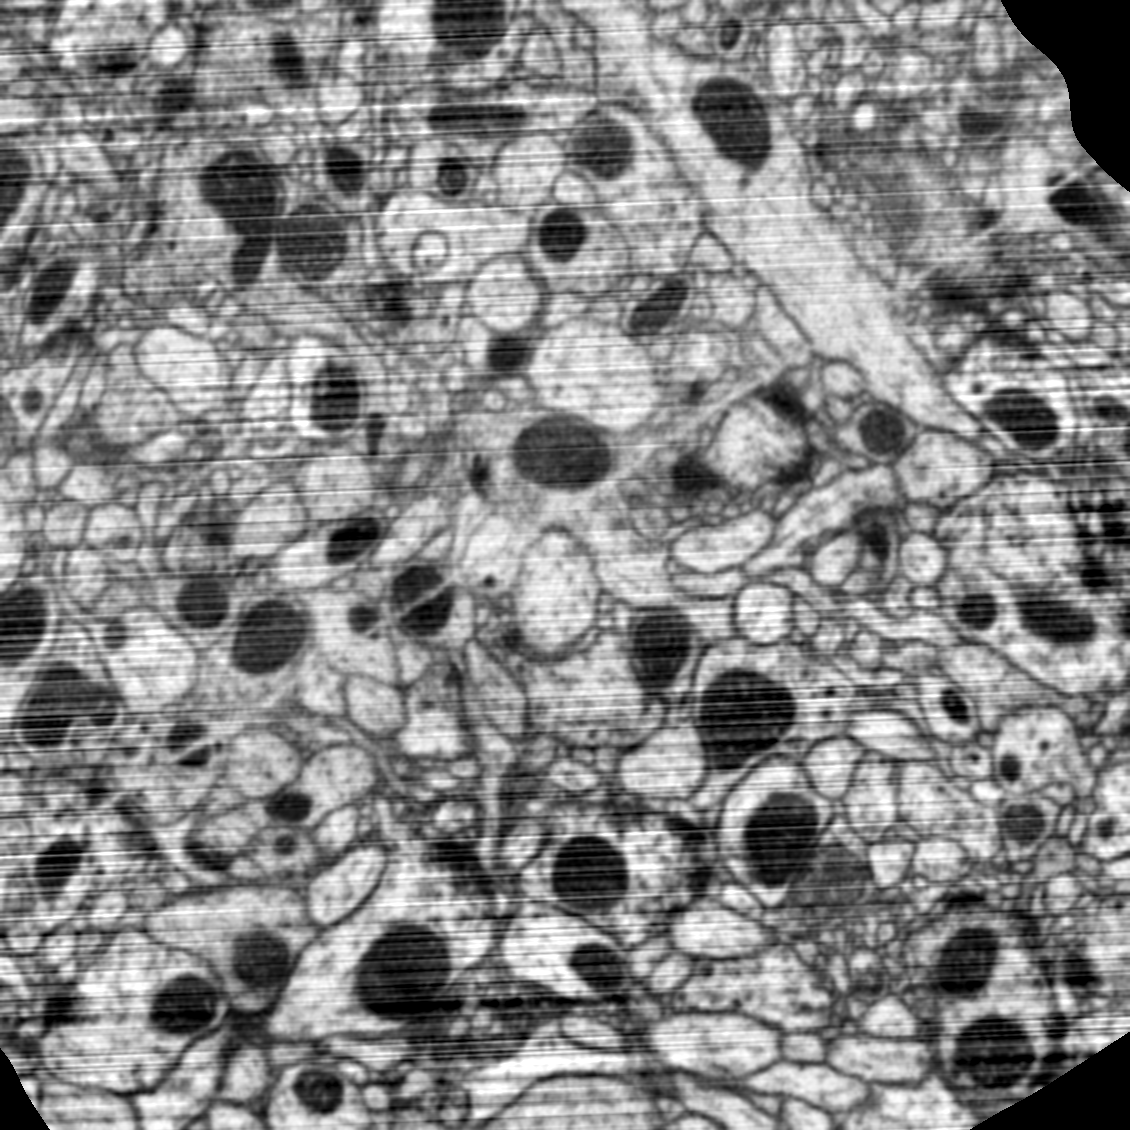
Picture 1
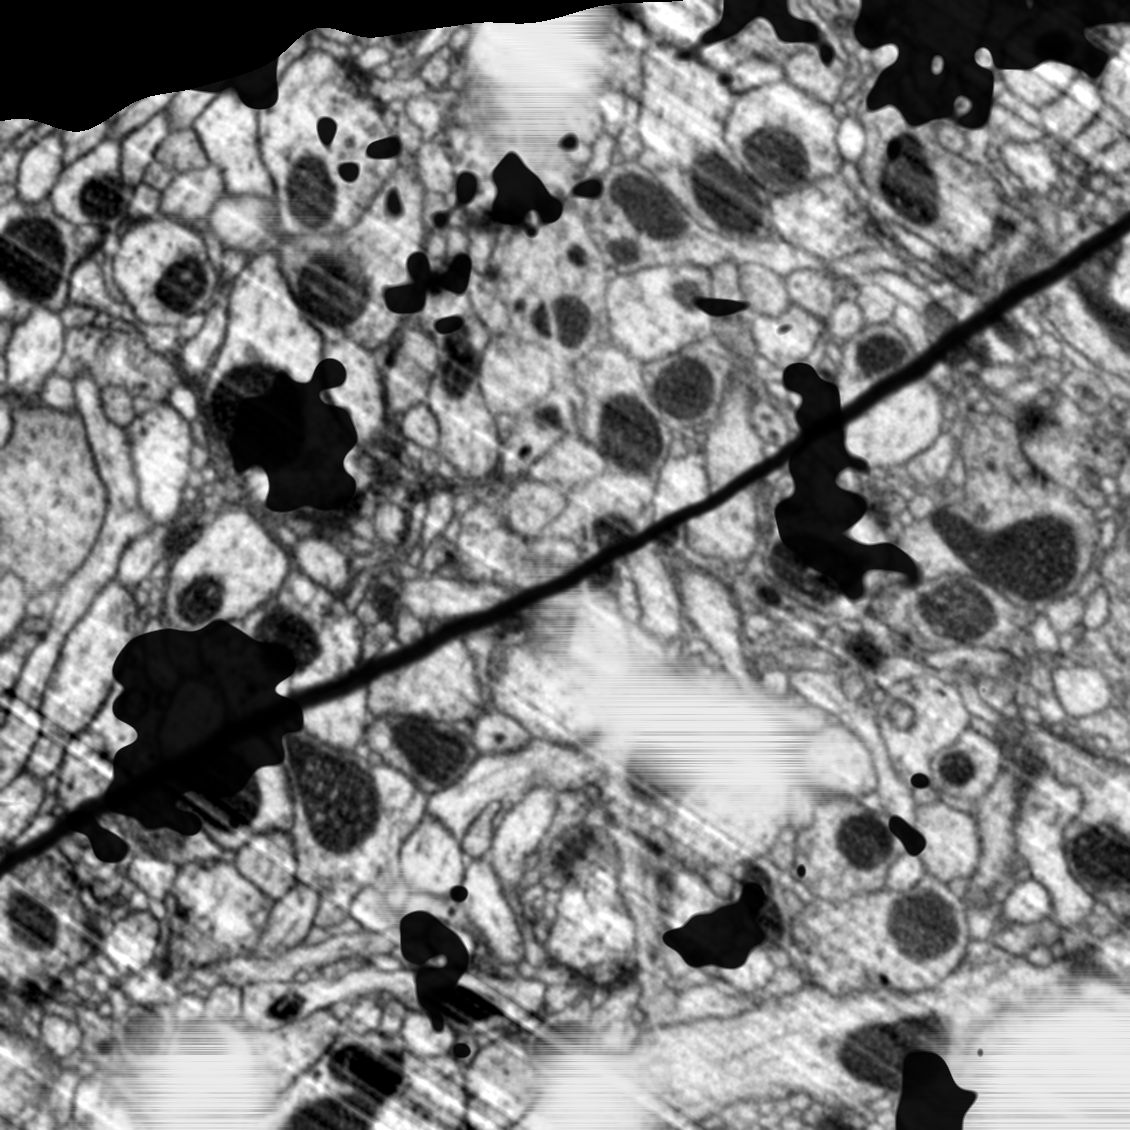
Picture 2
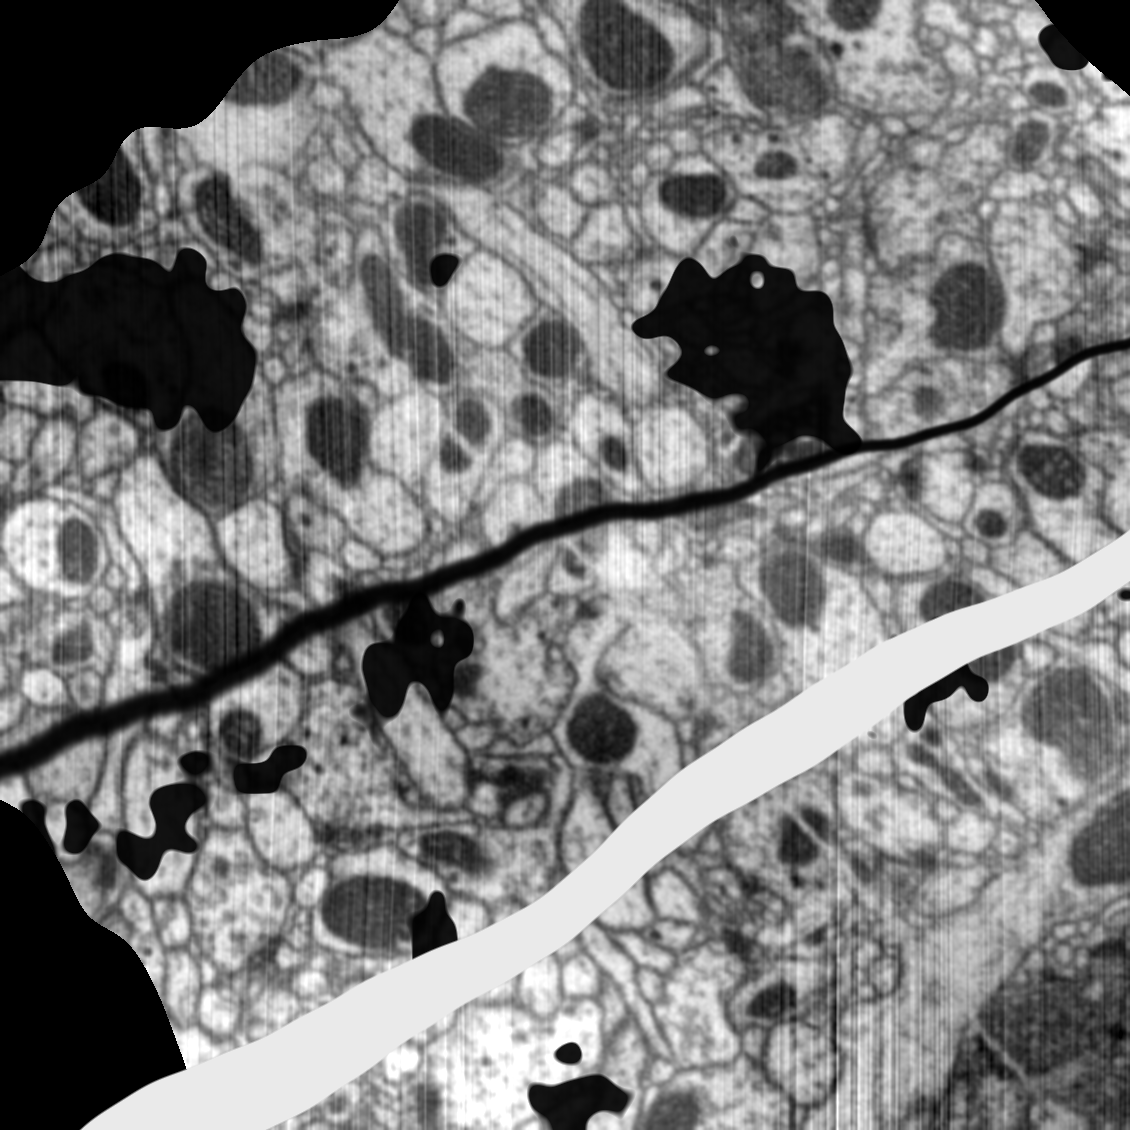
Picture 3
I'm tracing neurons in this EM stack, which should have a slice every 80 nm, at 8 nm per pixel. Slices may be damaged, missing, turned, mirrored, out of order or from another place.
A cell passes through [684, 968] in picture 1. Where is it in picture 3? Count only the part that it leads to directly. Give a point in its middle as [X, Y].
[223, 809]

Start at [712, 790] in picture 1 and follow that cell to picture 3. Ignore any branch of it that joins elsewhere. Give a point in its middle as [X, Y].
[489, 863]

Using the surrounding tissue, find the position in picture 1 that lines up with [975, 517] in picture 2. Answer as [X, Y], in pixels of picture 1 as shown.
[221, 256]

